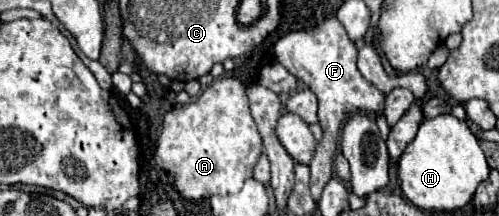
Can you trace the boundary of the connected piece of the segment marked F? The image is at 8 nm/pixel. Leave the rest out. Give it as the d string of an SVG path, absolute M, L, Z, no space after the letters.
M336 16L326 18L314 28L290 32L290 36L284 36L276 42L274 54L278 62L294 74L300 82L304 82L318 98L318 124L322 126L322 140L316 146L316 156L310 162L310 190L314 200L320 198L322 188L332 176L332 158L338 146L338 134L342 122L348 118L348 114L366 112L366 114L382 114L386 94L380 92L372 82L368 82L358 66L358 50L356 44L348 38L344 26L336 20Z

